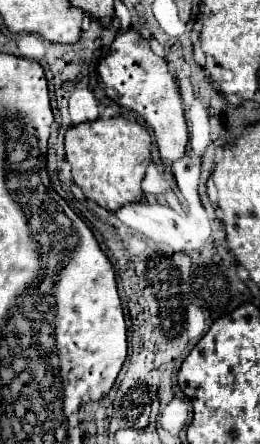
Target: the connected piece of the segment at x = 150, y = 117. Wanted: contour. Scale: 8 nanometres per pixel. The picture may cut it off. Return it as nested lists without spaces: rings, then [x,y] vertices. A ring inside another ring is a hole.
[[[136,29],[120,31],[116,35],[114,43],[110,45],[110,55],[98,67],[98,75],[100,75],[98,85],[112,101],[116,101],[126,109],[136,111],[152,127],[164,165],[170,167],[174,161],[186,155],[188,127],[186,127],[176,79],[168,71],[166,59],[154,55],[154,51],[150,49],[150,43],[142,41]]]

